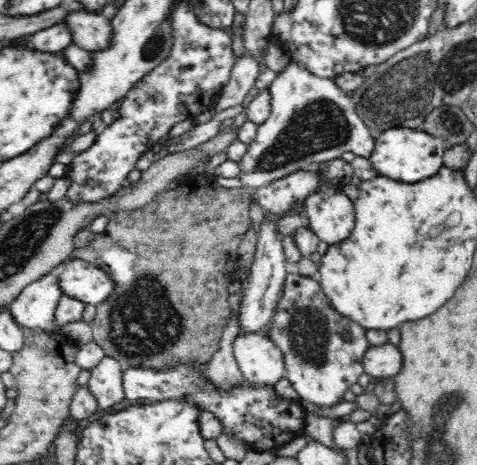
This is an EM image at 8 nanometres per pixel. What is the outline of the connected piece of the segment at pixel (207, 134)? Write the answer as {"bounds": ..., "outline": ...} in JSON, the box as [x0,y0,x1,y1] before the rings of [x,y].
{"bounds":[167,104,247,154],"outline":[[[238,104],[226,109],[226,111],[217,112],[211,121],[194,126],[182,135],[176,136],[167,147],[167,151],[170,154],[174,154],[194,149],[194,147],[208,141],[208,139],[212,139],[221,131],[220,123],[222,123],[222,120],[235,118],[240,113],[247,113],[247,108],[244,104]]]}

